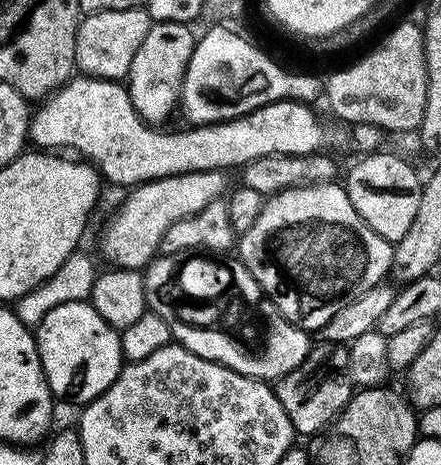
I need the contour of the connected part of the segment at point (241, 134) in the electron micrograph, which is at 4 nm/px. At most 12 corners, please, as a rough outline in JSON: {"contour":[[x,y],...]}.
{"contour":[[74,75],[29,141],[108,184],[316,153],[297,99],[160,133],[122,82]]}

